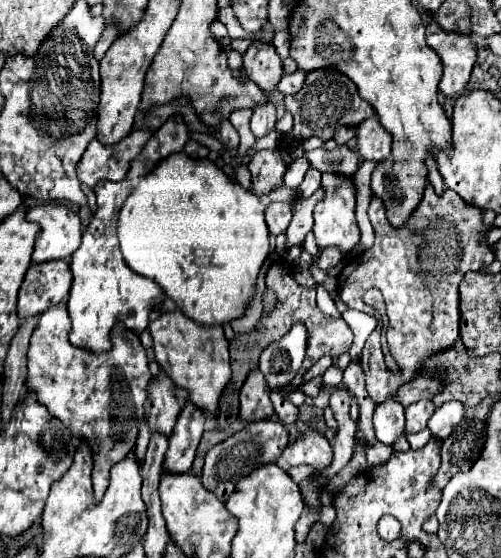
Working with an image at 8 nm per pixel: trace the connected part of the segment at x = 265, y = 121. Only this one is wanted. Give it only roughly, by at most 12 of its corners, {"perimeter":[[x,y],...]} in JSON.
{"perimeter":[[271,101],[253,107],[251,131],[257,139],[275,127]]}

